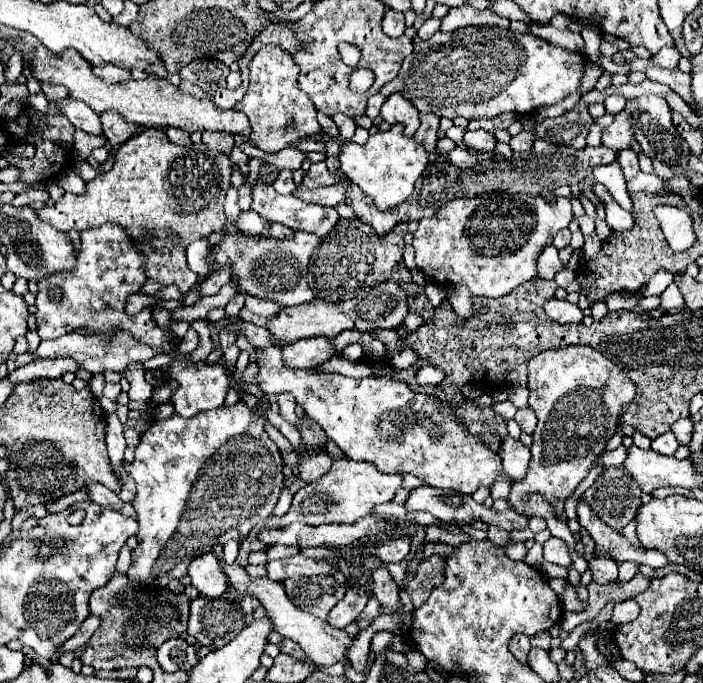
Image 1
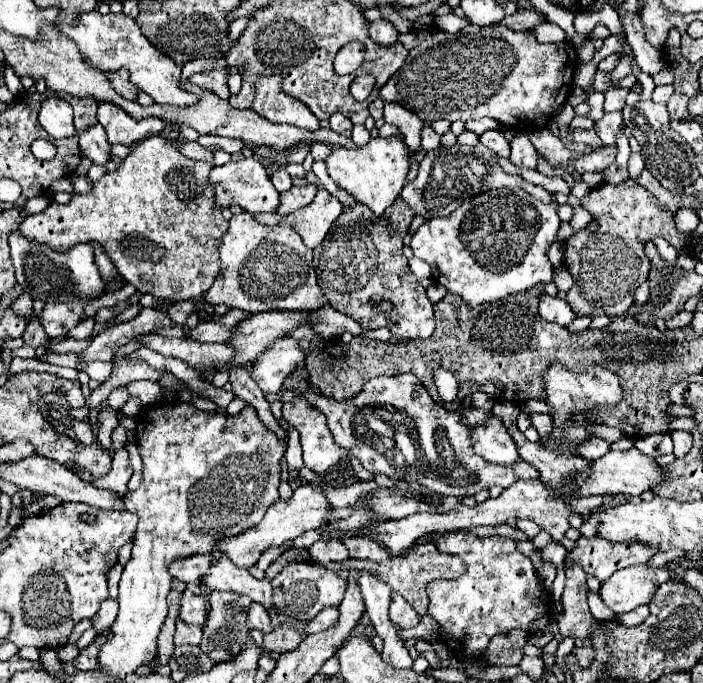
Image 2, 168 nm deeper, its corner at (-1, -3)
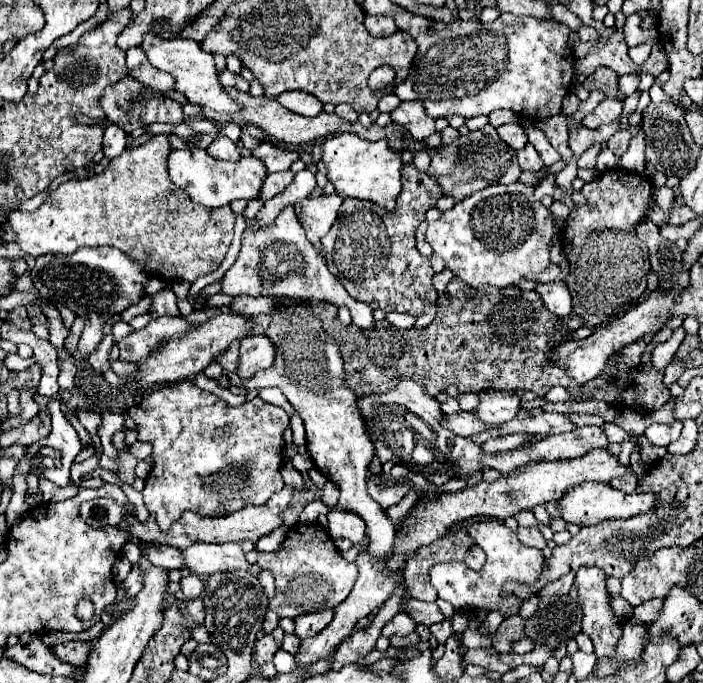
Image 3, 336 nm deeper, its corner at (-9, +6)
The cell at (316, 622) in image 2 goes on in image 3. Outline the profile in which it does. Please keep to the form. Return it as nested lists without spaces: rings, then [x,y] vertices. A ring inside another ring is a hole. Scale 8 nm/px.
[[[324,609],[324,611],[314,611],[308,615],[300,615],[294,619],[296,623],[296,635],[298,637],[312,637],[318,631],[322,631],[334,617],[334,609]]]

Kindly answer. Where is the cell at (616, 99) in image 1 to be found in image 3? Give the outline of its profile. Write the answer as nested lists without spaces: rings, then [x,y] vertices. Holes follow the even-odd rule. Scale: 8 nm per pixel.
[[[622,75],[620,77],[620,93],[624,97],[630,97],[638,89],[638,77],[636,75]]]

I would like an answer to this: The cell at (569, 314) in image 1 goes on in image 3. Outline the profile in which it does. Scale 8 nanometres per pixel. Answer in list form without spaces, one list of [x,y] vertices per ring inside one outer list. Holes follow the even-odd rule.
[[[560,281],[544,283],[544,285],[538,285],[536,291],[540,293],[546,309],[556,317],[568,317],[572,313],[572,303],[570,303],[572,299],[566,283],[560,283]]]

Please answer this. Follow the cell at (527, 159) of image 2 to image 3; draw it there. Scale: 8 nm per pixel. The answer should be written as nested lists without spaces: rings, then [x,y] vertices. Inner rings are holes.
[[[530,143],[518,151],[518,163],[520,163],[522,171],[540,171],[544,167],[538,151]]]

